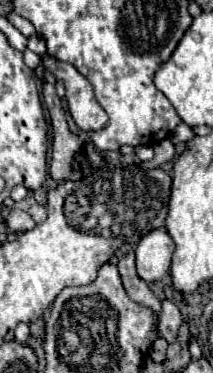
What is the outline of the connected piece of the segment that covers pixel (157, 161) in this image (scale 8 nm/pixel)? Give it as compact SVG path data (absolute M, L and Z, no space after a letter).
M165 139L165 141L161 141L161 143L157 143L157 145L155 145L155 157L153 157L151 161L141 163L141 167L147 167L147 169L161 167L163 163L171 161L173 157L175 157L175 147L173 147L173 143L171 143L169 139Z

